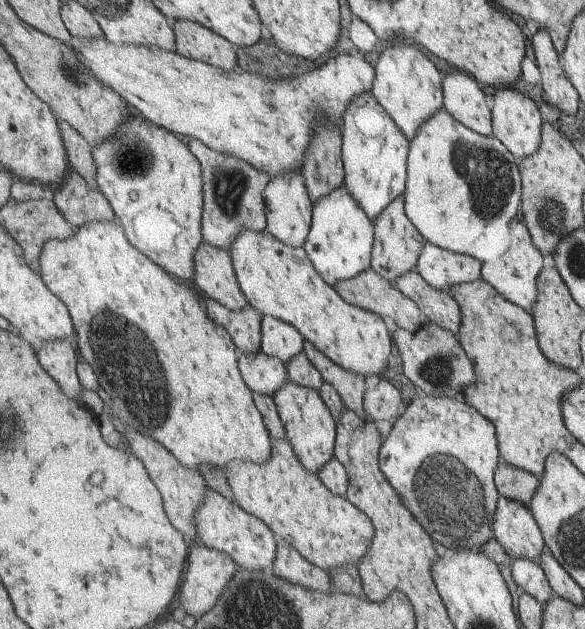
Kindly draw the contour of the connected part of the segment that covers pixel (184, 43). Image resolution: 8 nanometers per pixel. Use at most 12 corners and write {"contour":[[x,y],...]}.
{"contour":[[197,21],[173,23],[180,55],[225,70],[237,66],[230,40]]}

